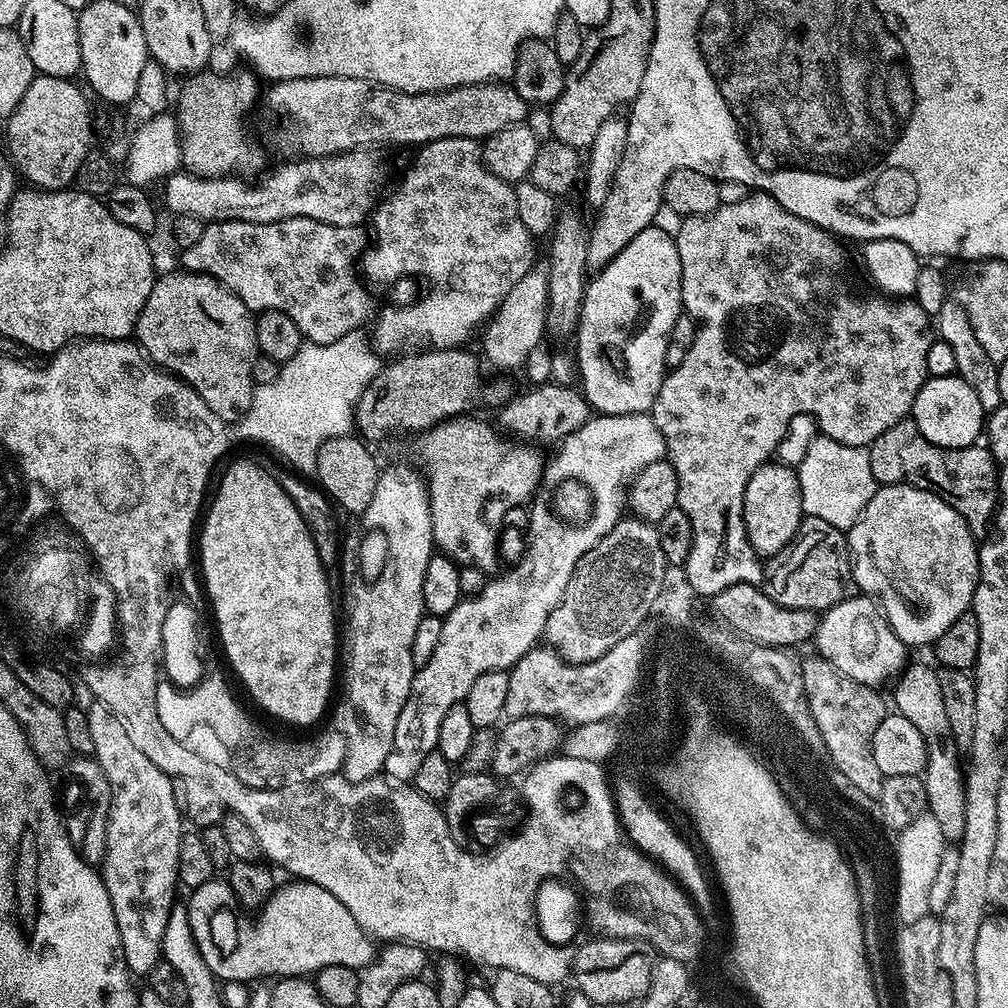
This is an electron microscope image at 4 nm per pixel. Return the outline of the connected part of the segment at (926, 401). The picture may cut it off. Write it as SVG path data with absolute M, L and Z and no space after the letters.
M958 375L929 376L924 381L922 390L918 390L918 394L914 398L910 419L918 426L922 438L926 438L926 442L934 442L934 446L943 448L965 448L977 443L986 428L986 413L982 402L978 402L978 394L974 394L974 390L970 390L970 386L966 386L964 379Z

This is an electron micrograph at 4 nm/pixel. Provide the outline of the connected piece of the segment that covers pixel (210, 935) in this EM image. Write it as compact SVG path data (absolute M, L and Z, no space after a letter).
M213 878L202 886L191 889L189 900L186 900L188 917L190 918L190 930L194 930L194 942L198 942L198 950L202 950L202 958L206 966L216 976L217 980L227 982L256 982L259 976L272 976L283 978L286 976L307 977L326 966L350 966L357 970L363 970L377 958L378 948L371 936L367 936L354 922L354 914L317 884L311 884L309 880L293 879L292 884L281 883L276 891L260 905L255 913L256 920L247 920L240 916L242 909L236 903L236 895L232 893L232 887L227 879Z

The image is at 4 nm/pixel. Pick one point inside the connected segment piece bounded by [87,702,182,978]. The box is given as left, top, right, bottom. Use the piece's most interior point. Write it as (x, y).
(140, 870)

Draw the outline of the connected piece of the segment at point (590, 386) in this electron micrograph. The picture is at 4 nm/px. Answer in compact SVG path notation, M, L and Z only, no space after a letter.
M651 227L587 281L574 341L580 367L578 388L593 413L651 413L666 375L666 342L682 314L681 278L675 239Z

